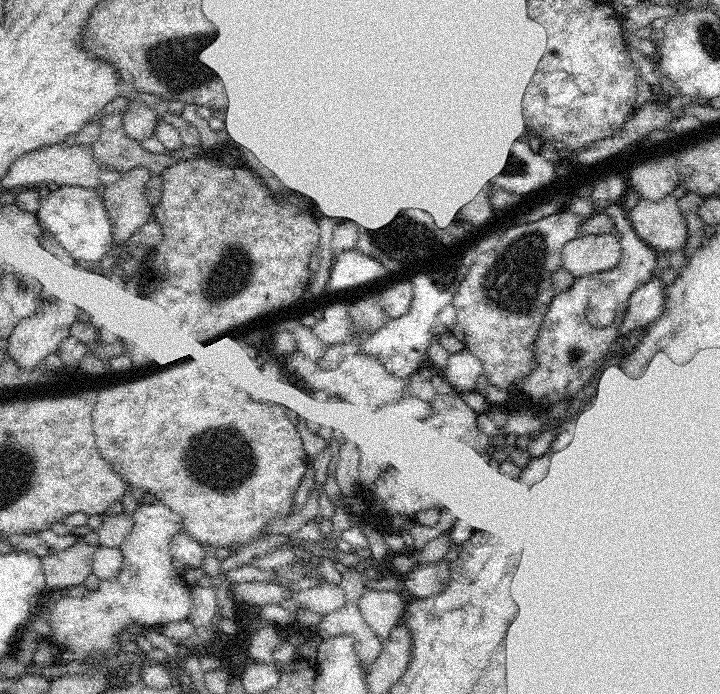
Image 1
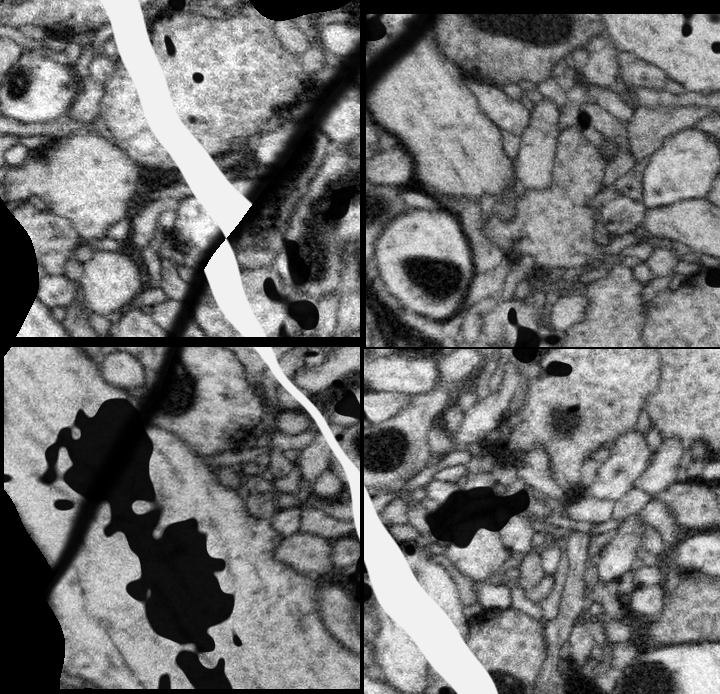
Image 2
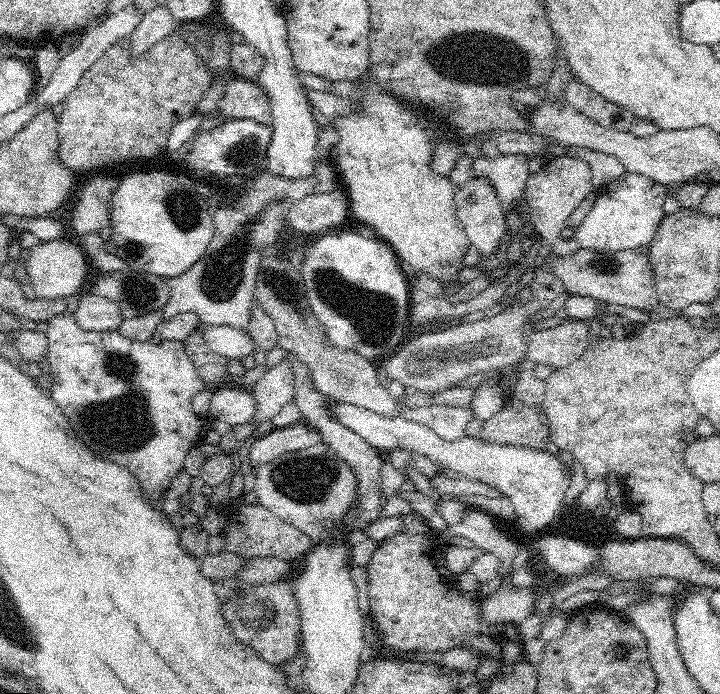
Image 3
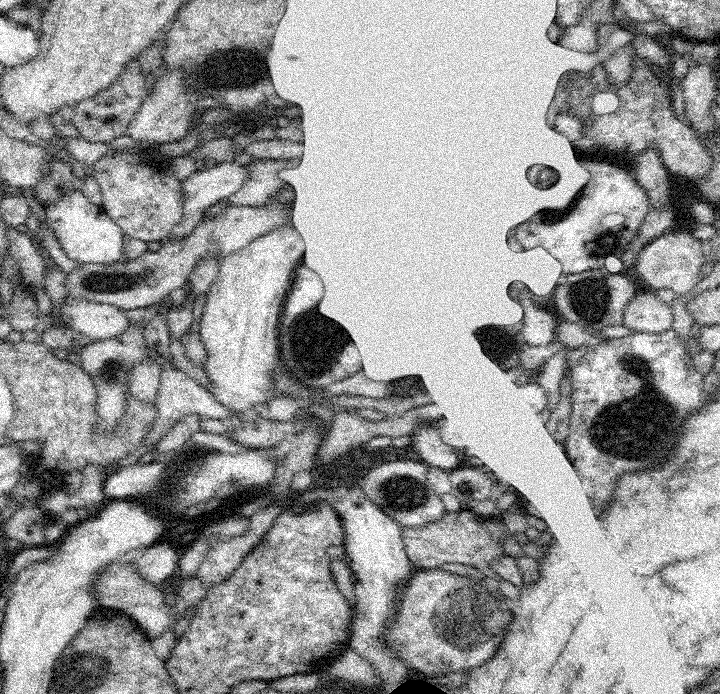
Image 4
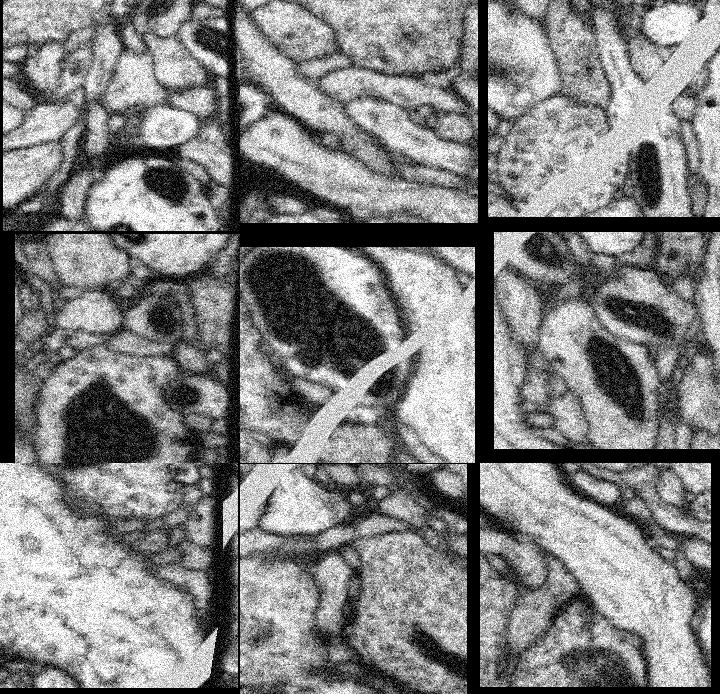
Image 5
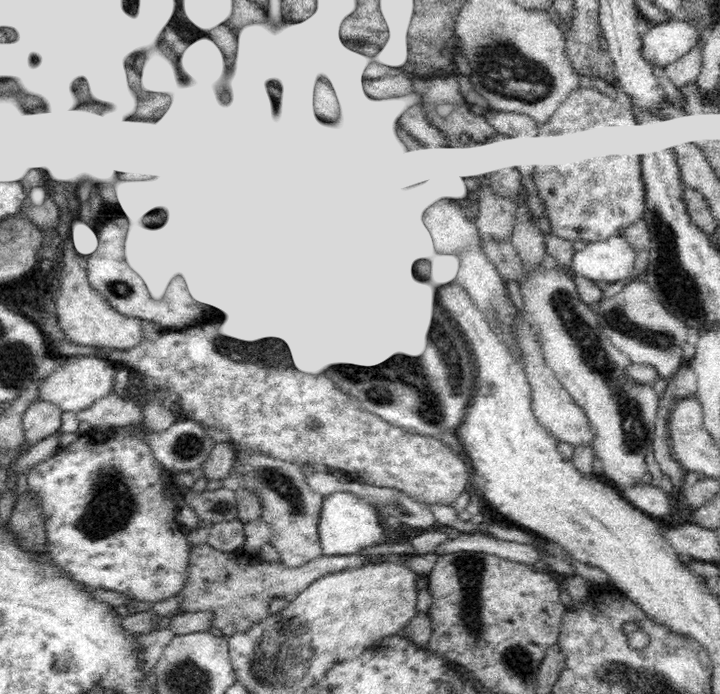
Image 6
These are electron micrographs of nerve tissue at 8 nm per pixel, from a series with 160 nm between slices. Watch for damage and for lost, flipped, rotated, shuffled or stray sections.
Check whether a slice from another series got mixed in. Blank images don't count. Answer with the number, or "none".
none

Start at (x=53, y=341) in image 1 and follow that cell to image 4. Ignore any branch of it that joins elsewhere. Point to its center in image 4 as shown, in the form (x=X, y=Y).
(x=141, y=283)

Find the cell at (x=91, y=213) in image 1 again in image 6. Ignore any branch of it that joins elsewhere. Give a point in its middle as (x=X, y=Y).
(x=607, y=263)

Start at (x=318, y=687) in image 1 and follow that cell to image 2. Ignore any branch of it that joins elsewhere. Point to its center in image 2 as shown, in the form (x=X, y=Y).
(x=403, y=649)

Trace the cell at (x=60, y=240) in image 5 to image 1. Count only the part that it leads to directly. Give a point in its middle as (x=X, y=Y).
(x=661, y=225)

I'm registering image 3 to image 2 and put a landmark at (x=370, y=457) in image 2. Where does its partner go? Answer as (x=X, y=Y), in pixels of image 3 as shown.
(x=299, y=479)

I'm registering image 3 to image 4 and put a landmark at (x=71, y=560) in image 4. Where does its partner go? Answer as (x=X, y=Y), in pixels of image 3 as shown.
(x=626, y=549)

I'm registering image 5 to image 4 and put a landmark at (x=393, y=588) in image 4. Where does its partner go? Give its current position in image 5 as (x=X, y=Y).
(x=287, y=591)

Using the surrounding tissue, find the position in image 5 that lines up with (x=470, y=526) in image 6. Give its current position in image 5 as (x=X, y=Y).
(x=411, y=514)

